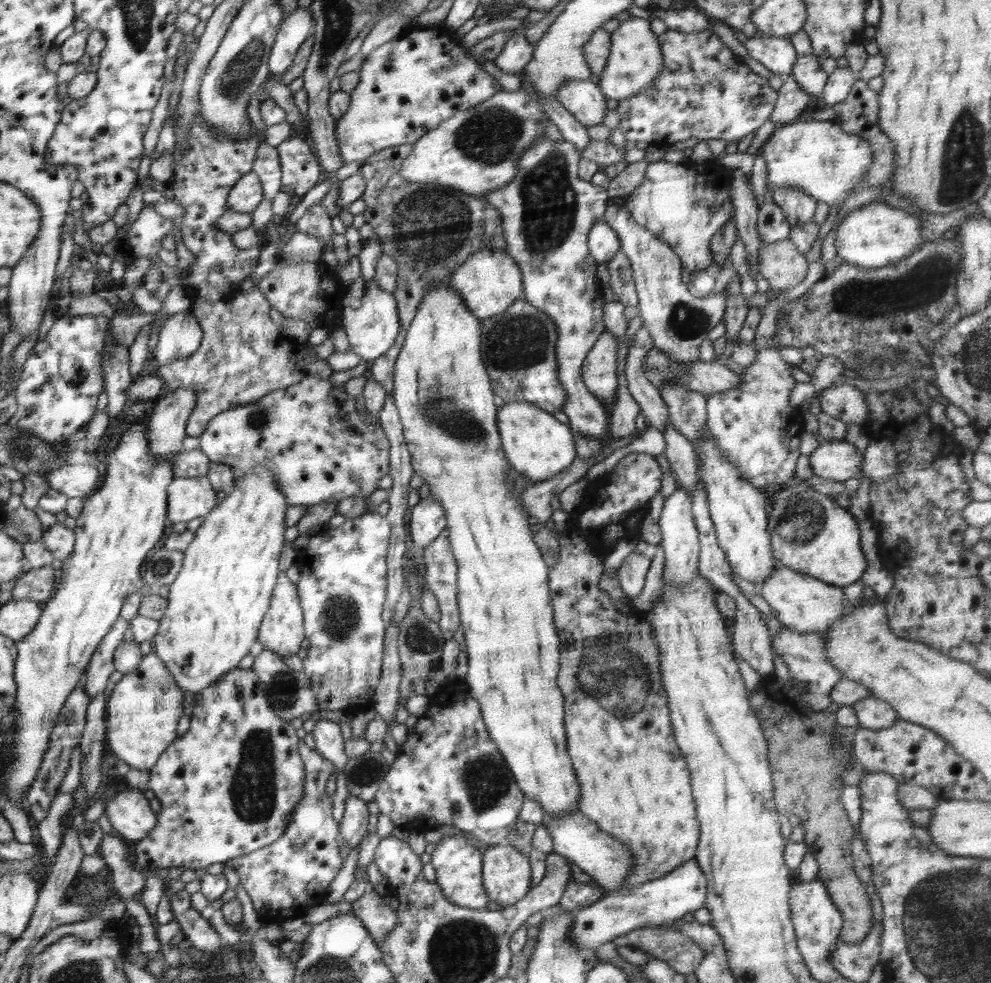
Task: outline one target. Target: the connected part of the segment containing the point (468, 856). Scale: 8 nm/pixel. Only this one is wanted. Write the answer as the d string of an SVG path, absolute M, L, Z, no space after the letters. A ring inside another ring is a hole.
M448 836L438 843L432 852L432 866L436 870L436 884L442 895L453 904L472 909L486 908L488 898L483 888L483 849L468 844L465 837Z

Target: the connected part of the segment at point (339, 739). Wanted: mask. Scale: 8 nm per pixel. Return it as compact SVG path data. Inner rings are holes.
M320 719L315 724L312 736L314 736L316 751L334 763L336 774L344 770L349 757L344 753L344 738L340 732L340 724Z

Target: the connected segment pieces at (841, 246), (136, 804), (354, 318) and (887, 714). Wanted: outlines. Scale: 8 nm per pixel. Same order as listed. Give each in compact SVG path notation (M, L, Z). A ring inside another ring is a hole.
M875 200L857 210L848 212L836 226L836 252L848 264L857 267L877 268L904 260L912 255L932 235L920 227L920 219L904 210L890 207L882 200Z
M122 790L105 801L108 820L114 833L129 843L146 839L155 830L158 817L141 790Z
M362 276L352 282L344 294L341 319L340 326L347 334L350 351L368 363L386 354L400 332L400 315L394 295L380 290L379 286L374 286L374 282L366 281Z
M874 696L855 702L852 704L852 708L856 709L859 726L867 729L888 728L899 719L896 709L892 708L890 703Z

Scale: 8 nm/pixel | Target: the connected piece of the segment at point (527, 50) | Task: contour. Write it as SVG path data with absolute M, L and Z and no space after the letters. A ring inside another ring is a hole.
M524 32L513 34L511 40L508 40L500 55L493 60L493 63L504 74L517 74L528 64L533 51L534 48L527 42Z

